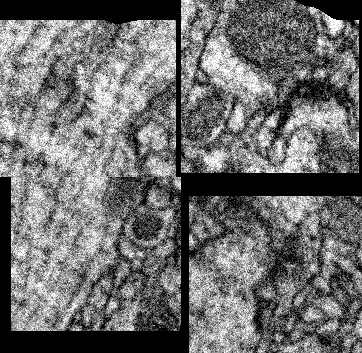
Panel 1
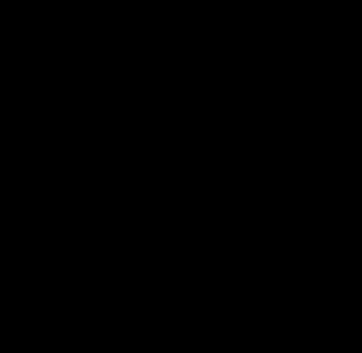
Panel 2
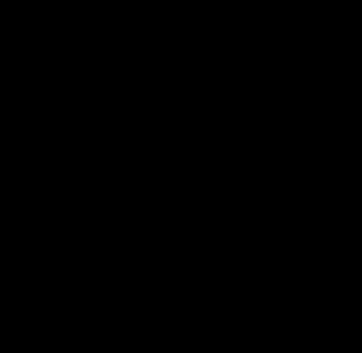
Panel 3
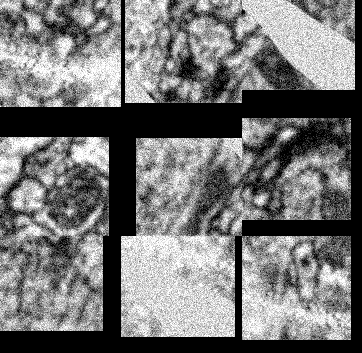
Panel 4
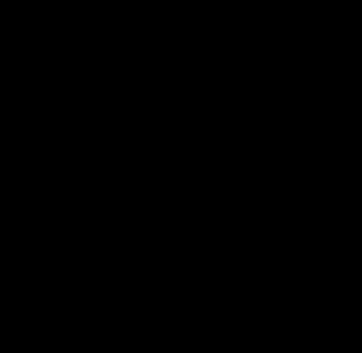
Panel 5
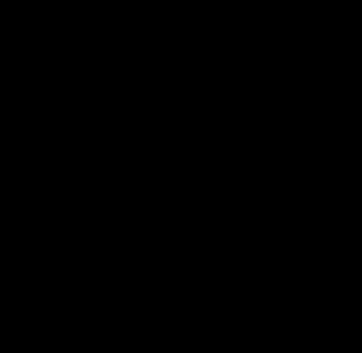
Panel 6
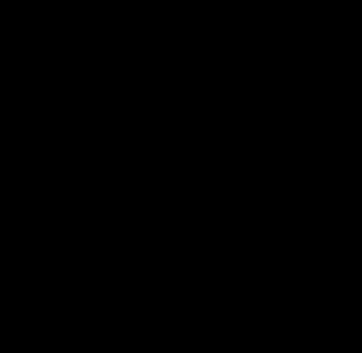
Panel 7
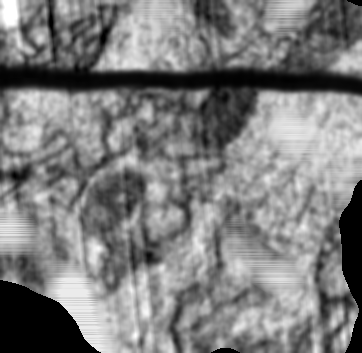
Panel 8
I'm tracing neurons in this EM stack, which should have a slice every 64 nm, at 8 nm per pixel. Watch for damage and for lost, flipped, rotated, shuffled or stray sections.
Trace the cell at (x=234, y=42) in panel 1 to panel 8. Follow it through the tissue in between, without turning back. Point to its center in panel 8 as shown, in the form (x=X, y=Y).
(x=58, y=249)

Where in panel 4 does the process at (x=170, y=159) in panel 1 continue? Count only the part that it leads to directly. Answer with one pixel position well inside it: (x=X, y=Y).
(x=26, y=232)

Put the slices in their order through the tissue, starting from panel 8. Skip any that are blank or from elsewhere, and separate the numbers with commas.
8, 4, 1

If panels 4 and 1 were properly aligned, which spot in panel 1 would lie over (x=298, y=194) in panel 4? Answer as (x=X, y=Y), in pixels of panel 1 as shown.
(x=298, y=147)

